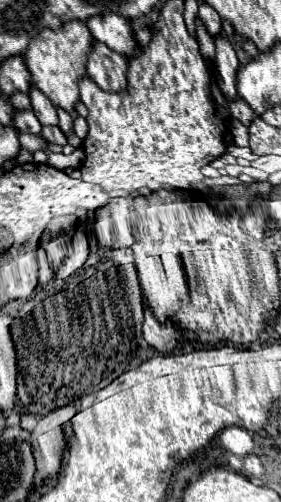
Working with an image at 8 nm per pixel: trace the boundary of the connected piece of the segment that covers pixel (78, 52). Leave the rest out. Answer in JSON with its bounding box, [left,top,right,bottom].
[23,20,93,112]

